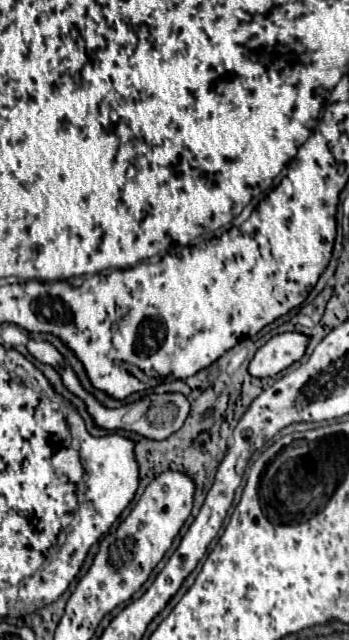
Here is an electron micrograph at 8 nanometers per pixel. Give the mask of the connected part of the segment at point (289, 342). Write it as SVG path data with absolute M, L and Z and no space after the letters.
M281 333L271 337L251 359L249 373L253 377L275 377L297 363L307 347L309 337L301 333Z

